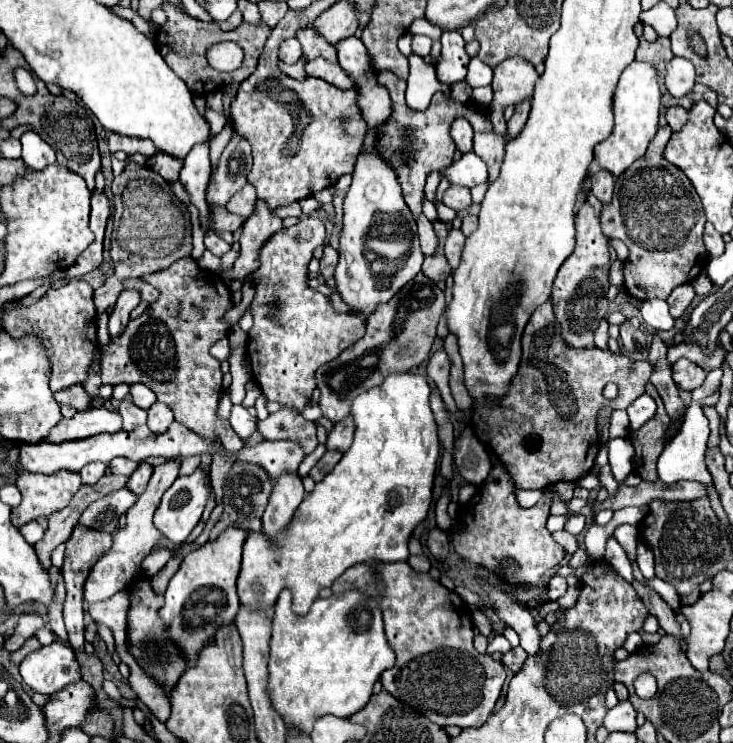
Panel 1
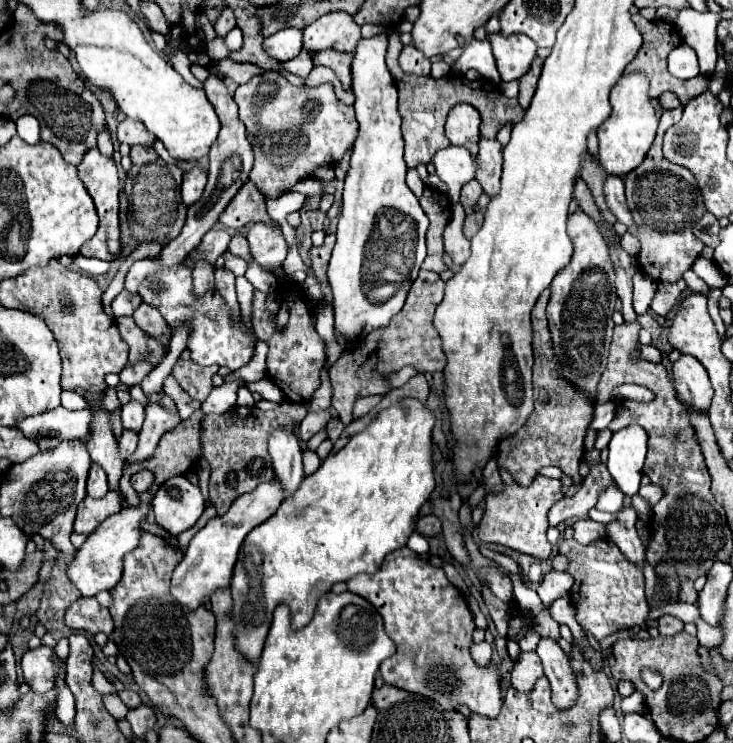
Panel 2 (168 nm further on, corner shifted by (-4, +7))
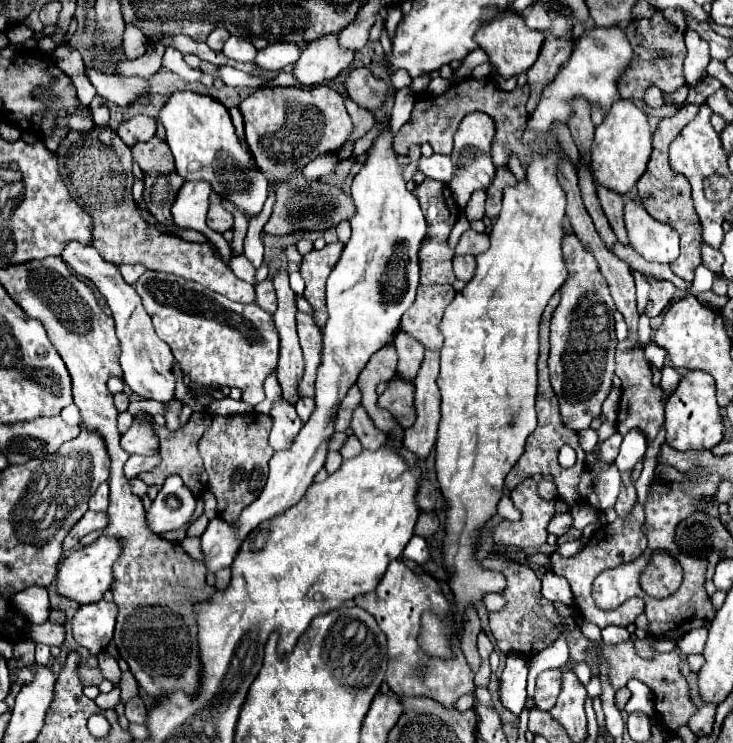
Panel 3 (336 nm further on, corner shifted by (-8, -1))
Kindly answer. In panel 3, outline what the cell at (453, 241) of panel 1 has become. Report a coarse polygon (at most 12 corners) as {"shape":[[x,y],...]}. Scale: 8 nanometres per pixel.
{"shape":[[457,255],[453,261],[457,279],[473,279],[475,257]]}

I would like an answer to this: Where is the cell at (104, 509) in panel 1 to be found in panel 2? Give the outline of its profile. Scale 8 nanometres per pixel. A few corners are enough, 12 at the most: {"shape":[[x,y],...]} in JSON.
{"shape":[[109,491],[87,495],[77,509],[75,531],[91,535],[109,515],[121,511],[123,497]]}

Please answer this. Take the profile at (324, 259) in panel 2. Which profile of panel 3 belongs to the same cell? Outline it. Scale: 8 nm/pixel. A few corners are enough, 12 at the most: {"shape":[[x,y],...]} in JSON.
{"shape":[[327,243],[303,257],[305,299],[319,327],[327,321],[325,281],[343,243]]}

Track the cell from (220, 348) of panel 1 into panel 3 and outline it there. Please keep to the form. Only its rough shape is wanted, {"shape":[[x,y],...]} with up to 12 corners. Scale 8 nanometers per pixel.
{"shape":[[145,271],[133,285],[191,383],[265,399],[279,333],[259,305]]}

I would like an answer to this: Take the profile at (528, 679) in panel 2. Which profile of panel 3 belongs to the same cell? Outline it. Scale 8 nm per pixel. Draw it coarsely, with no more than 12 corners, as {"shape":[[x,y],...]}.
{"shape":[[543,671],[537,677],[535,703],[549,711],[561,691],[561,671]]}

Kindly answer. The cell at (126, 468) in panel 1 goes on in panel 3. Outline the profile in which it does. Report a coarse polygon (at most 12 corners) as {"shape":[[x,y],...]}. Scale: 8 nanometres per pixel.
{"shape":[[139,413],[121,435],[129,455],[155,455],[159,439],[151,415]]}

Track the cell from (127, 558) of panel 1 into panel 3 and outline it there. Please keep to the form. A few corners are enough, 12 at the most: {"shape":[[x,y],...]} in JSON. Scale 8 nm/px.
{"shape":[[99,537],[63,557],[57,593],[95,603],[113,581],[119,539]]}

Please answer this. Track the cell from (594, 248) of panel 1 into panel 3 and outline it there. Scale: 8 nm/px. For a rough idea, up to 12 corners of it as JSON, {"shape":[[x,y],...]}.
{"shape":[[575,235],[551,319],[561,419],[587,429],[613,383],[615,303]]}

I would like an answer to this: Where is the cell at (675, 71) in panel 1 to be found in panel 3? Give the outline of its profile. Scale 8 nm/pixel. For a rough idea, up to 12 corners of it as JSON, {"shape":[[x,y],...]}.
{"shape":[[695,31],[685,33],[687,85],[707,77],[709,45]]}

